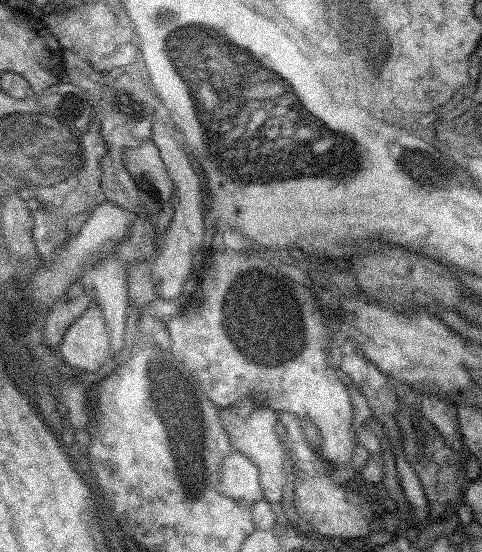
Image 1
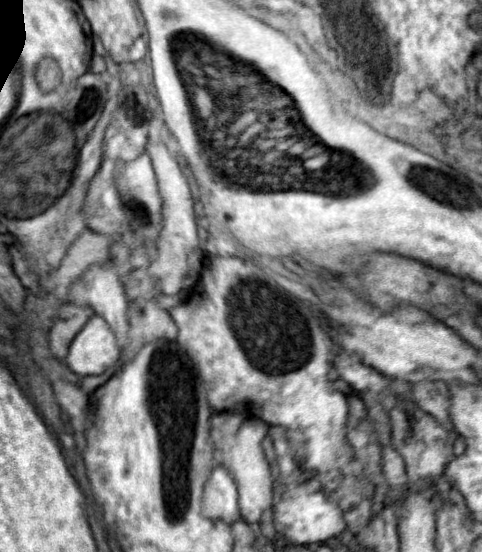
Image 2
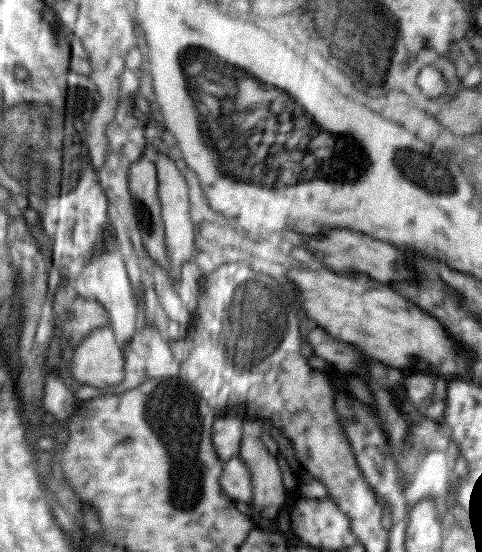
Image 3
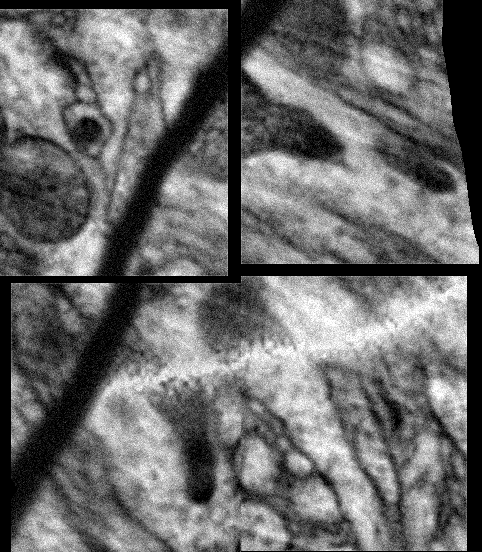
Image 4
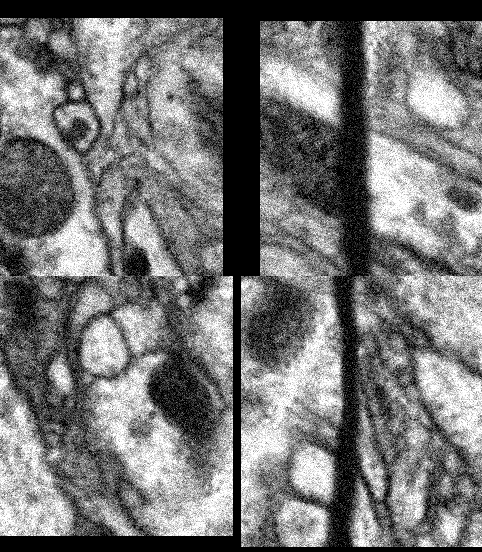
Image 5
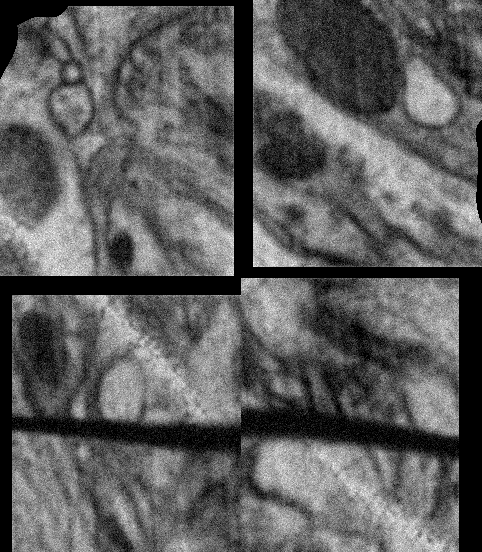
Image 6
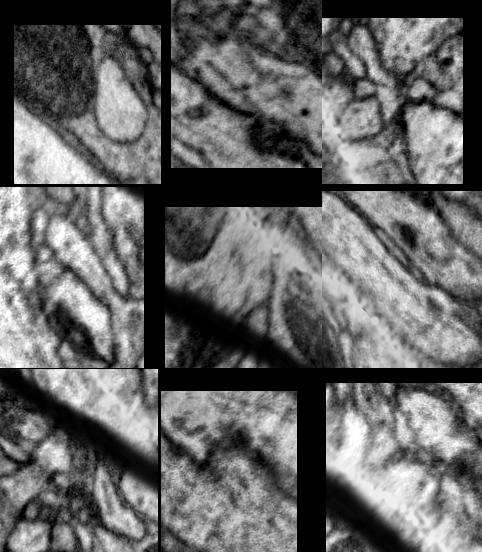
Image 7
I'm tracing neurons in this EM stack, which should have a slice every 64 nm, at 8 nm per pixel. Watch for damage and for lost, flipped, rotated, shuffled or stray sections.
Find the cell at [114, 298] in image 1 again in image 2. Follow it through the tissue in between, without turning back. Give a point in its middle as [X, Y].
[97, 288]

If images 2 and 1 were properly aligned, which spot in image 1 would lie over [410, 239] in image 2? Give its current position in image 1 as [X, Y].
[392, 223]

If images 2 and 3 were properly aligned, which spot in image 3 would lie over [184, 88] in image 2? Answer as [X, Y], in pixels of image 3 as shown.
[189, 97]

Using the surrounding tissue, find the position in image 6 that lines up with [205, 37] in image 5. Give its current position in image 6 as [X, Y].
[195, 25]

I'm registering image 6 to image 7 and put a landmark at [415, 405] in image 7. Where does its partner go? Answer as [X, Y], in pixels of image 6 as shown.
[408, 377]

